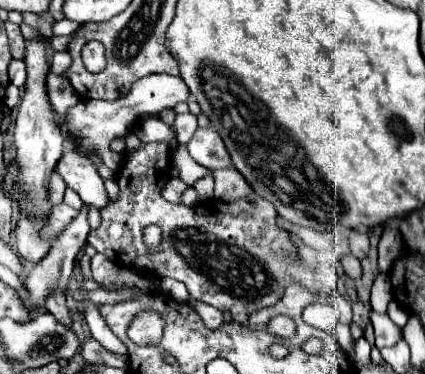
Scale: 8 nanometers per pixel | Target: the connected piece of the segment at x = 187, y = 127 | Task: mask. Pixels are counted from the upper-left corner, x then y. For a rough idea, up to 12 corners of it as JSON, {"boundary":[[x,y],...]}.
{"boundary":[[193,113],[179,115],[175,121],[177,141],[187,143],[197,129]]}

